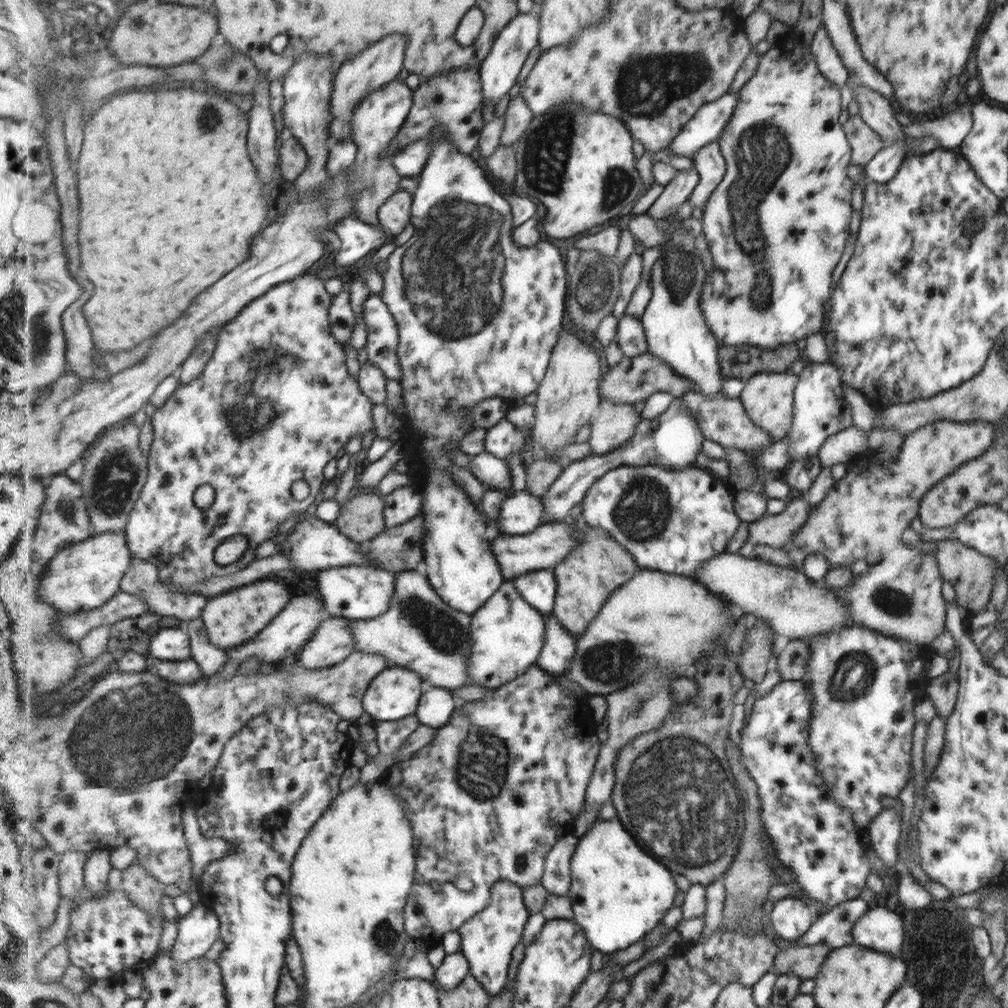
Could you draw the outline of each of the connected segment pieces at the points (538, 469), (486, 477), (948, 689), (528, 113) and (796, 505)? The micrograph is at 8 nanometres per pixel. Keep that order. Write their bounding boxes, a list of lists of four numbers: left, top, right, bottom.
[[525,458,564,498],[468,451,513,491],[926,670,958,717],[502,94,535,145],[735,495,810,558]]

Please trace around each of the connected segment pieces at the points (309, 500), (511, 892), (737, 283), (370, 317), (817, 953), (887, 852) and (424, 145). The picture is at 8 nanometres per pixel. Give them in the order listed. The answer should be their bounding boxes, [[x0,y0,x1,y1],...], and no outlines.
[[125,276,376,593],[457,881,529,995],[698,45,856,350],[362,295,402,381],[773,944,829,981],[865,810,901,870],[392,138,432,178]]

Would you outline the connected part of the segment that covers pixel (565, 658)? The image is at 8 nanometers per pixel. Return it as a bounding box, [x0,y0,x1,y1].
[538,613,578,675]

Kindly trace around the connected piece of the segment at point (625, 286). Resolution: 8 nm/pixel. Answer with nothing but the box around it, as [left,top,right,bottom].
[613,252,644,319]

